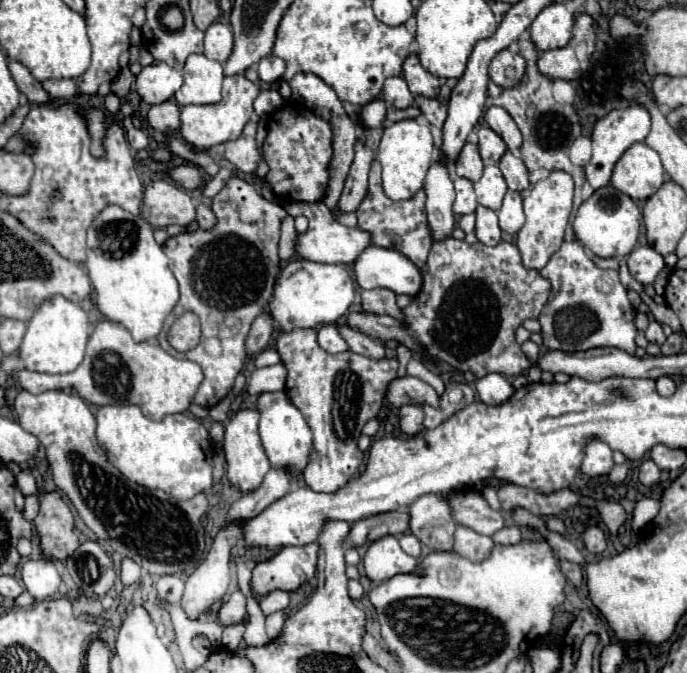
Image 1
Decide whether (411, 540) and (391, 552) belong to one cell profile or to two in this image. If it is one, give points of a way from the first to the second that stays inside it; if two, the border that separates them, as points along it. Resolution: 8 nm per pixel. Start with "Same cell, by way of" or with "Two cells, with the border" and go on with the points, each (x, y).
Two cells, with the border (397, 537), (401, 549), (403, 549), (403, 551), (407, 553), (407, 555), (411, 555), (411, 557), (416, 557), (420, 559)

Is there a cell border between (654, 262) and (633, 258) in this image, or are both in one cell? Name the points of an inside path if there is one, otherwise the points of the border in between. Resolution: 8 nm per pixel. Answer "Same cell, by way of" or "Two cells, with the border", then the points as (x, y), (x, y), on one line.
Same cell, by way of (649, 255)

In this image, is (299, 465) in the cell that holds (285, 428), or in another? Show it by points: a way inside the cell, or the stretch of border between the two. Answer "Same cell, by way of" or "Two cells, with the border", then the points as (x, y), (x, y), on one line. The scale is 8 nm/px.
Same cell, by way of (288, 456)

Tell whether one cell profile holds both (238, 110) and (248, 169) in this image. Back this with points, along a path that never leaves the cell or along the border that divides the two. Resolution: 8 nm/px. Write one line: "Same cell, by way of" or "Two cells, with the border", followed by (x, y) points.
Two cells, with the border (222, 146), (225, 143), (227, 143), (227, 141), (238, 139), (239, 135), (241, 135), (241, 133), (243, 132), (245, 125), (254, 118)

